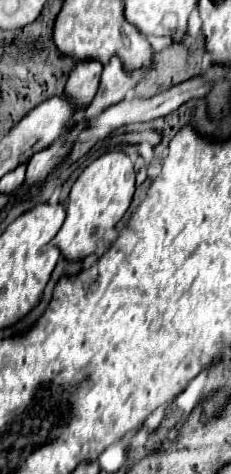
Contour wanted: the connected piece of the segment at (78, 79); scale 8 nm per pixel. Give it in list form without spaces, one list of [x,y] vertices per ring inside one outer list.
[[[84,59],[74,65],[64,93],[70,99],[74,99],[78,109],[86,107],[92,101],[92,97],[96,95],[102,69],[104,69],[104,65],[96,59]]]

